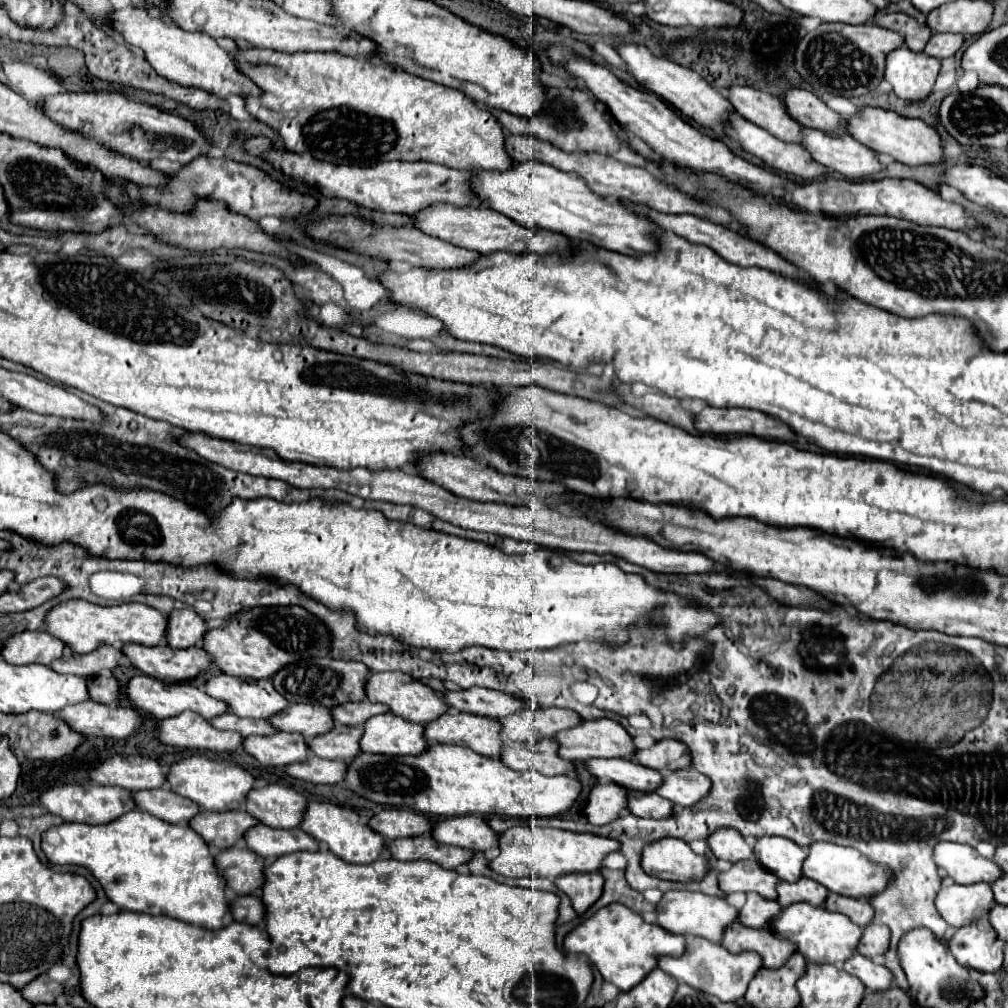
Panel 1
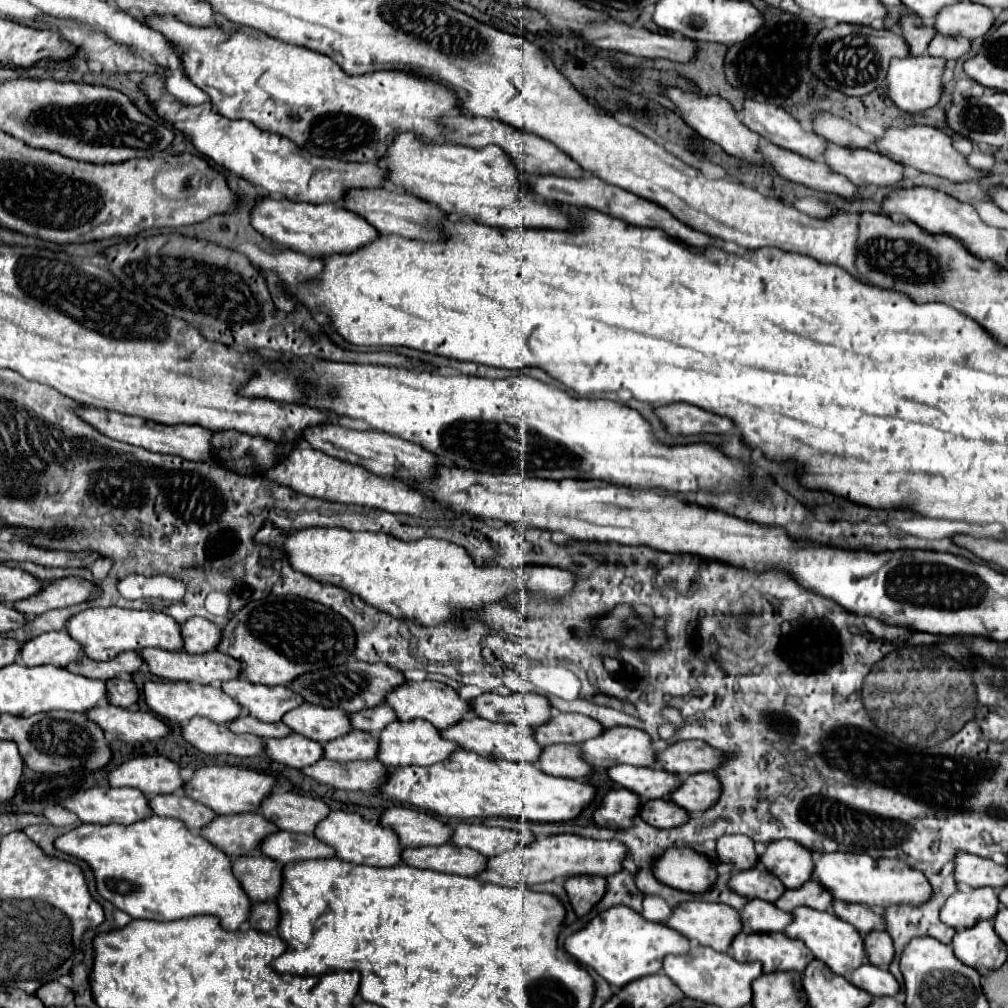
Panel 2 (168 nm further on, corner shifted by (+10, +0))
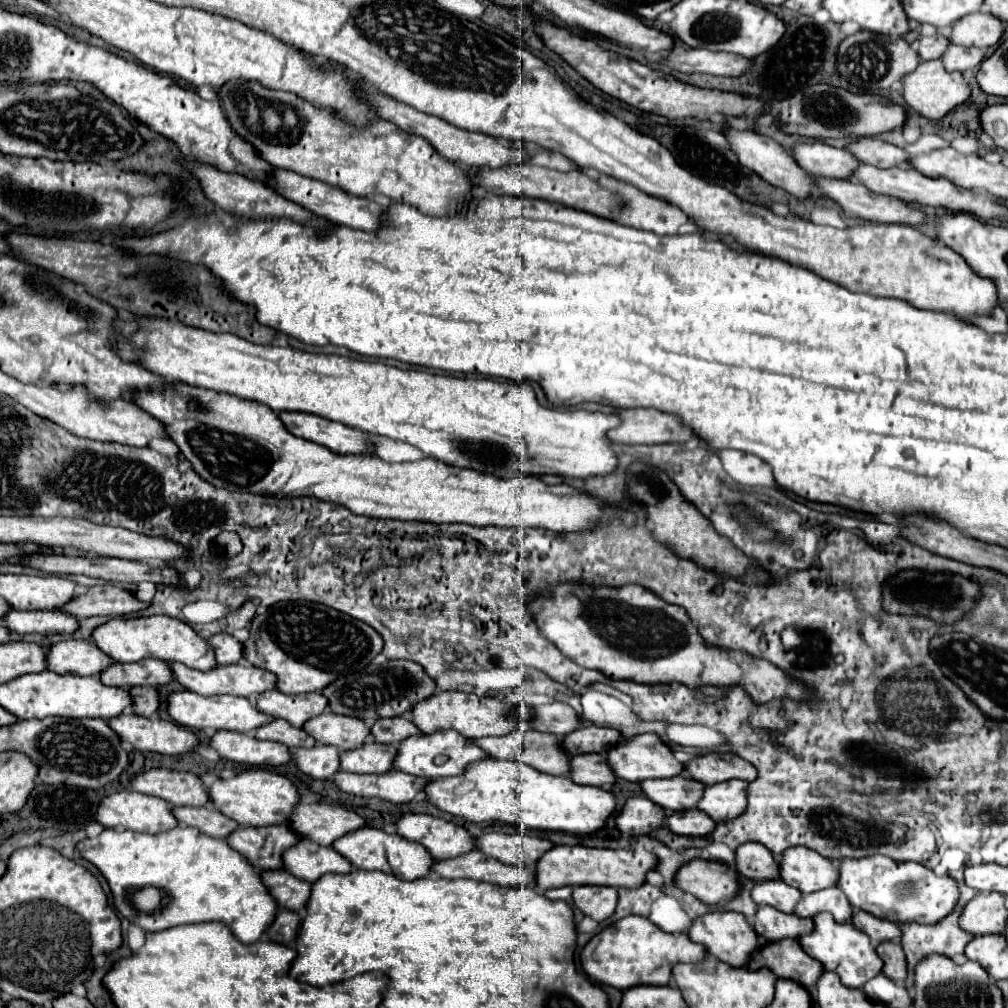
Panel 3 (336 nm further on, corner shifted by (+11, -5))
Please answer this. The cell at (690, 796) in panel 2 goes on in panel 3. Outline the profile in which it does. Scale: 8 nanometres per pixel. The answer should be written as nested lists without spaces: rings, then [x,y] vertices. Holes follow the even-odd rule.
[[[728,780],[714,786],[706,786],[704,798],[698,802],[698,808],[704,810],[712,820],[726,822],[740,816],[748,804],[748,782],[746,780]]]

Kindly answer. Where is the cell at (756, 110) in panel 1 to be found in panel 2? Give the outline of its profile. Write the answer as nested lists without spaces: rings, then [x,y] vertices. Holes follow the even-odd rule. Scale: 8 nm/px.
[[[743,99],[743,109],[739,113],[741,123],[745,123],[745,127],[749,127],[753,133],[761,135],[763,139],[785,147],[789,151],[797,151],[799,155],[805,155],[807,159],[819,159],[819,155],[823,155],[827,141],[821,139],[819,135],[813,135],[813,131],[805,131],[799,121],[789,115],[781,105],[775,105],[771,101],[757,101],[757,99]]]

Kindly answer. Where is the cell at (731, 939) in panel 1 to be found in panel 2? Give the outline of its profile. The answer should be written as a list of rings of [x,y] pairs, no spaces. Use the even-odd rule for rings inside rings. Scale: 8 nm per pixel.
[[[739,933],[731,943],[731,957],[737,961],[761,961],[763,973],[773,971],[803,971],[813,953],[801,941],[787,939],[783,933]]]

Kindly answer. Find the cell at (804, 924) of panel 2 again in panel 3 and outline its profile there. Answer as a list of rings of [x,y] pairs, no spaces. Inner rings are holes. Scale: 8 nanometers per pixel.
[[[828,912],[814,916],[814,924],[816,924],[814,932],[802,936],[800,944],[812,958],[822,962],[826,970],[836,972],[844,986],[862,988],[868,980],[882,972],[884,966],[882,958],[876,954],[876,948],[870,944],[868,936],[864,936],[864,932],[860,932],[854,924],[840,924]]]

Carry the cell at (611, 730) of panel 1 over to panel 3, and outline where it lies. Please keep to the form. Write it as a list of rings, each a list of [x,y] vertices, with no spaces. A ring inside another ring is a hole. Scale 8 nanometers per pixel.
[[[640,734],[634,738],[622,740],[612,750],[606,752],[606,758],[614,768],[614,774],[628,782],[642,782],[648,778],[674,778],[684,772],[684,762],[678,762],[670,746],[666,746],[656,734]]]

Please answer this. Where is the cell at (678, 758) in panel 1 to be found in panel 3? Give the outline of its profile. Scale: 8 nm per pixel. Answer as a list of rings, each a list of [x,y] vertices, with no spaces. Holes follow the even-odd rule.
[[[710,752],[706,756],[698,756],[690,762],[686,762],[686,774],[690,774],[690,778],[700,780],[706,786],[712,786],[712,784],[726,782],[732,778],[752,782],[752,780],[756,780],[758,770],[750,762],[740,758],[738,754]]]

